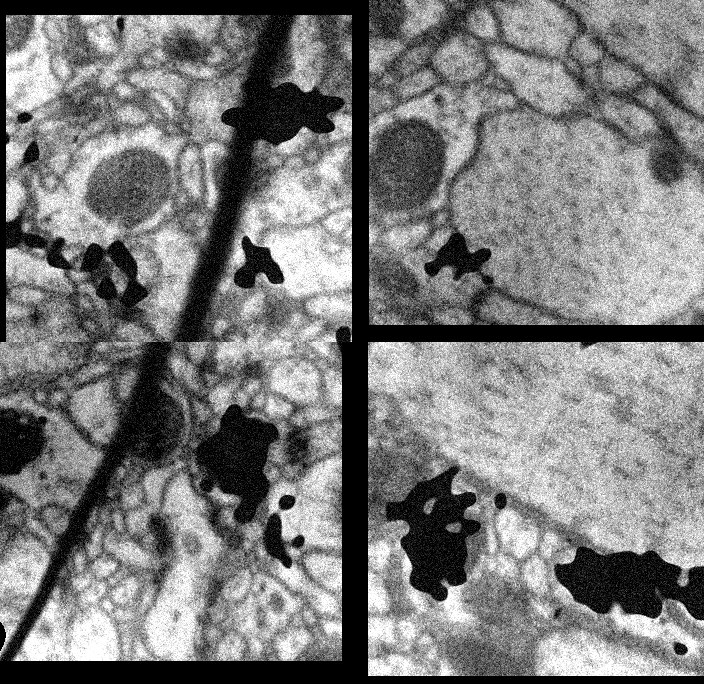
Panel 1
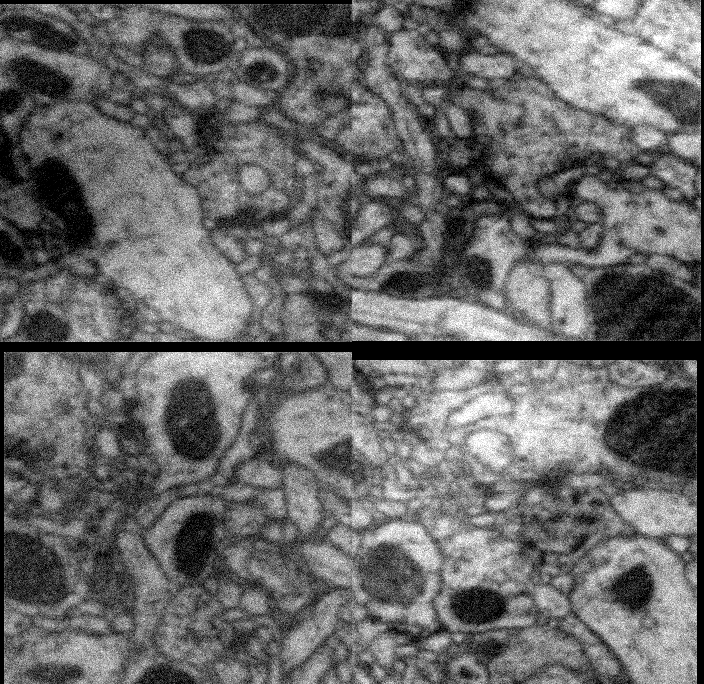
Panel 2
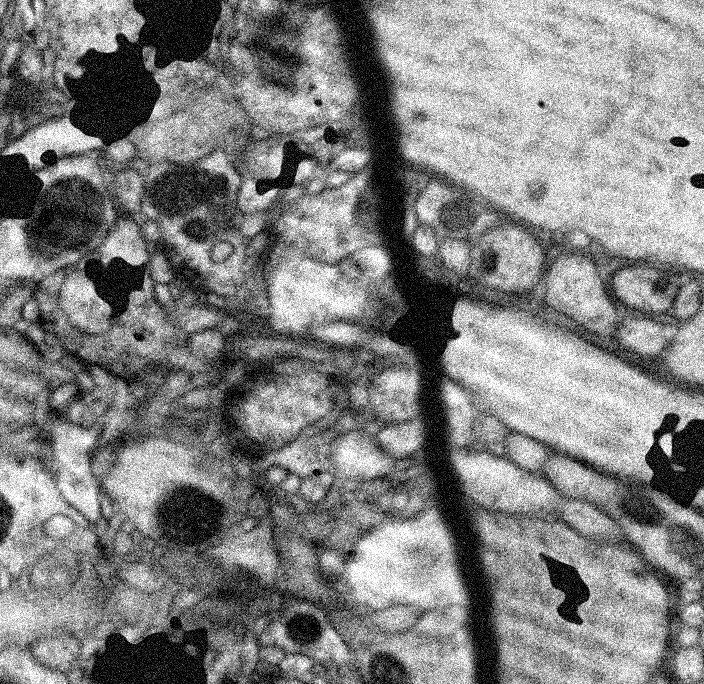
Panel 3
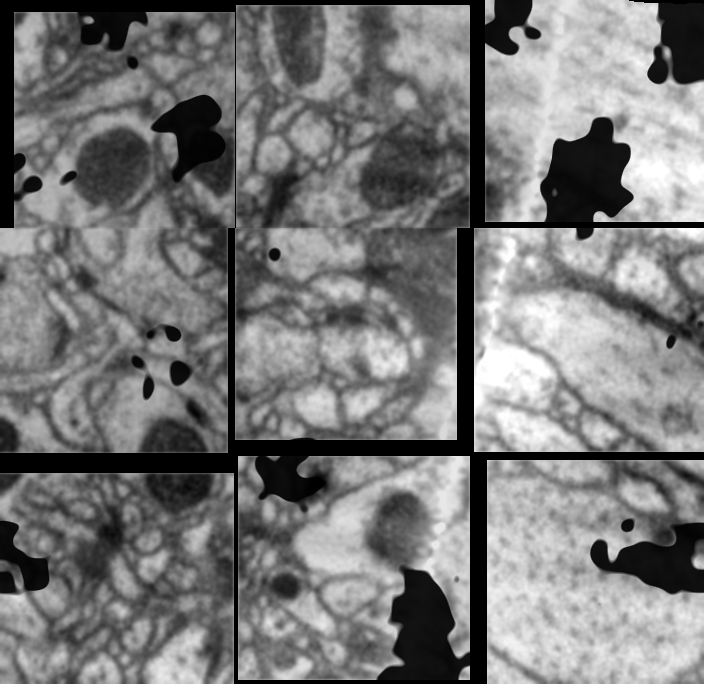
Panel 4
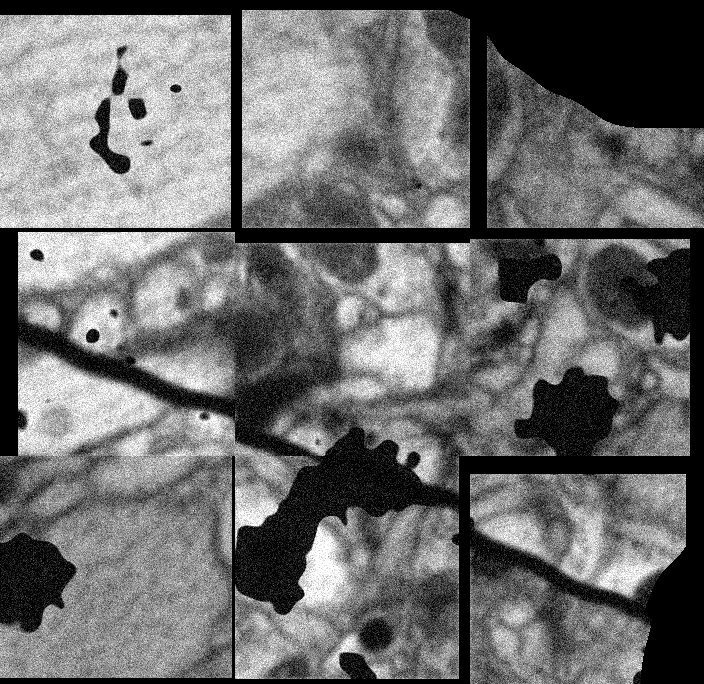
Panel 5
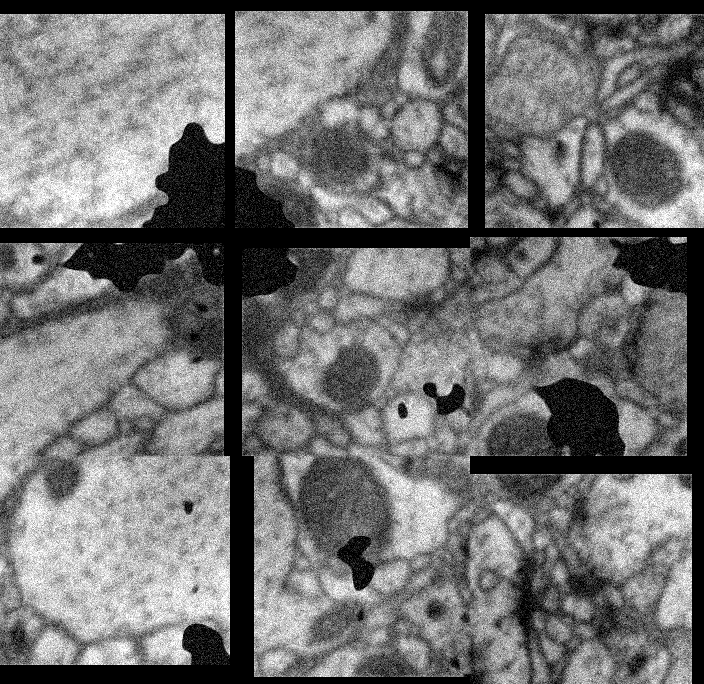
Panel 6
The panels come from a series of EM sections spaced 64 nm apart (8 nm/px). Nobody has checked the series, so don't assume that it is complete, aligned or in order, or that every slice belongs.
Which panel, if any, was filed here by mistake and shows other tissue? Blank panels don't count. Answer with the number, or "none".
2

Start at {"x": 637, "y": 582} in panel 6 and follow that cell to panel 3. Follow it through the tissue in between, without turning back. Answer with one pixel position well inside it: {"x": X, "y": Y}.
{"x": 59, "y": 654}

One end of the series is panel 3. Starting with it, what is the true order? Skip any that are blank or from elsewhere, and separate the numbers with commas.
3, 5, 4, 1, 6

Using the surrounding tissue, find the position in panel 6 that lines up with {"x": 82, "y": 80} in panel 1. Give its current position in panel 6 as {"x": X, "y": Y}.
{"x": 697, "y": 65}

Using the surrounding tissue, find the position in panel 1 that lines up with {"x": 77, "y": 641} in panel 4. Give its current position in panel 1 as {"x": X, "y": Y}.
{"x": 71, "y": 600}

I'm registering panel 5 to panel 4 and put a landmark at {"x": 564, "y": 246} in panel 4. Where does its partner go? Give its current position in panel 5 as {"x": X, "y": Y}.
{"x": 180, "y": 310}

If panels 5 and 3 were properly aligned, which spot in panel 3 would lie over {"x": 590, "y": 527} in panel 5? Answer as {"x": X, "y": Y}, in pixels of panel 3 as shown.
{"x": 69, "y": 451}

